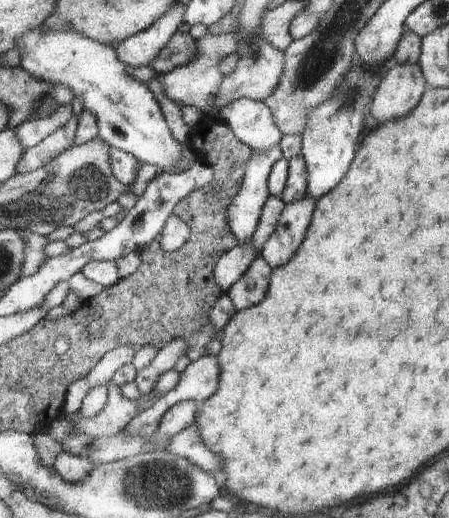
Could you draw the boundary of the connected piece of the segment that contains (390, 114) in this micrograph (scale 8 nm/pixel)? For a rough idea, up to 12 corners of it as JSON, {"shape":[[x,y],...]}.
{"shape":[[420,64],[391,65],[370,116],[409,115],[427,85]]}

